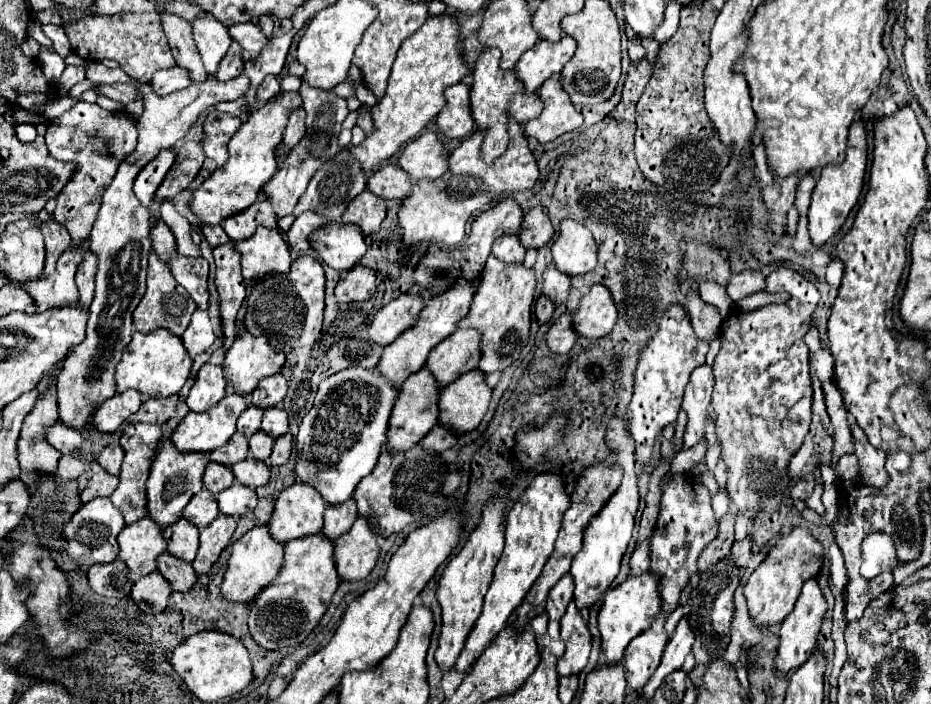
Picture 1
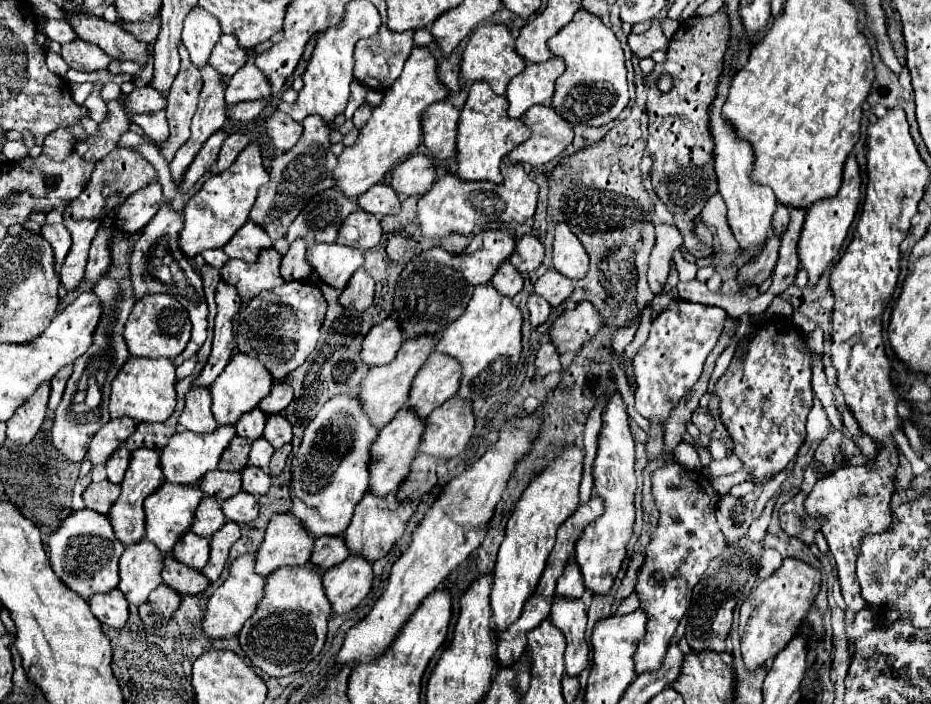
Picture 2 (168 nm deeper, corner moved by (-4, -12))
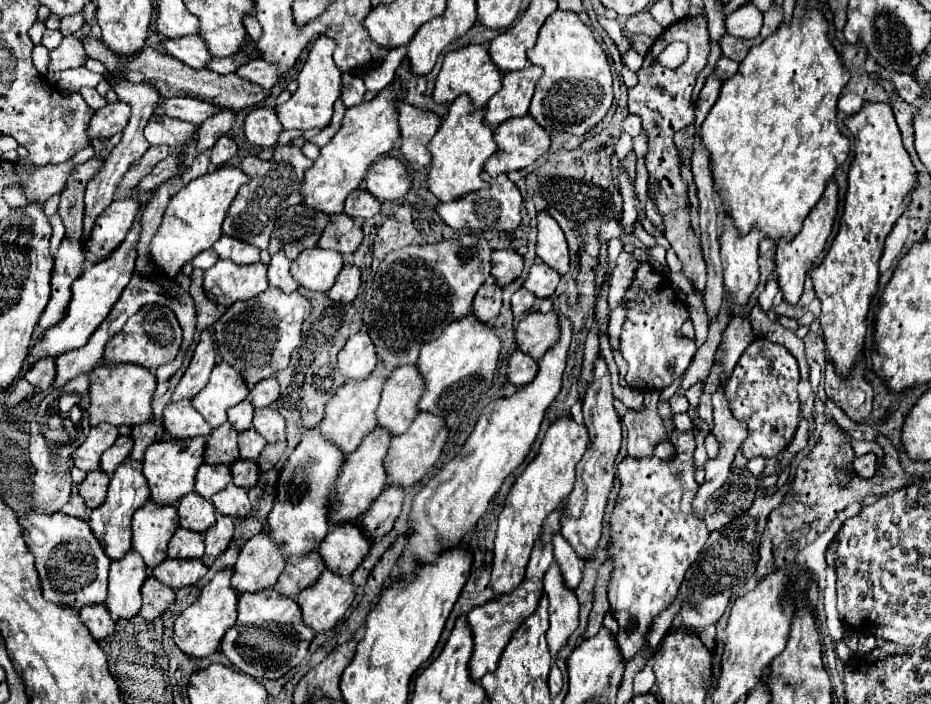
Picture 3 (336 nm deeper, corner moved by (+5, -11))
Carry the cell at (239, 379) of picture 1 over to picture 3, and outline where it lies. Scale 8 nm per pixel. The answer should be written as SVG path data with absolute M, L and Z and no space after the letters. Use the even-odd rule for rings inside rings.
M219 362L209 378L209 384L193 398L193 406L201 416L219 428L227 422L227 408L243 402L249 396L249 386L239 370L227 362Z

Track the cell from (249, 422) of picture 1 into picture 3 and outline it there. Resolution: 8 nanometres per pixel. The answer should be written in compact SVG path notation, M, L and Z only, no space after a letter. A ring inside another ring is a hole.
M243 400L243 404L237 404L235 408L229 408L229 422L237 432L245 432L251 428L251 420L253 420L253 406L249 400Z

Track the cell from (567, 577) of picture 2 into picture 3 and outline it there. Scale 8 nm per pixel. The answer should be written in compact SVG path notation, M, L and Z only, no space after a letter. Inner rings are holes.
M561 534L553 536L553 548L555 548L555 562L561 568L563 574L563 582L569 590L575 590L579 580L581 580L581 560L575 556L575 550L567 544L567 540L563 540Z

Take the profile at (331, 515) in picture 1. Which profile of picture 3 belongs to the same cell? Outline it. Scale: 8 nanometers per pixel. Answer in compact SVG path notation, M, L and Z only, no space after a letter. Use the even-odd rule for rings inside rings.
M317 550L309 552L307 556L289 556L287 566L275 584L275 590L285 596L295 596L309 584L315 584L323 570L325 562Z

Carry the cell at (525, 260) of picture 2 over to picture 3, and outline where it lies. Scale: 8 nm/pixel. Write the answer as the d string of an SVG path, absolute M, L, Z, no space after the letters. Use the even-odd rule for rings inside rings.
M511 248L495 250L493 252L493 262L491 262L491 276L501 286L505 286L505 284L509 284L509 282L513 282L515 278L521 276L523 262L525 262L525 258Z

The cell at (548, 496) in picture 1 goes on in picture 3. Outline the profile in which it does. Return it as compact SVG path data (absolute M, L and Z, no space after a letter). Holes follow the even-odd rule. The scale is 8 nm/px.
M569 416L559 418L555 424L549 426L539 454L527 464L523 474L513 482L513 488L505 500L505 508L499 514L499 528L495 538L495 558L489 586L497 596L511 594L521 580L525 578L525 566L529 562L531 548L535 540L541 536L543 520L559 508L559 504L571 494L575 484L575 466L581 460L585 448L589 444L587 428L577 426Z

